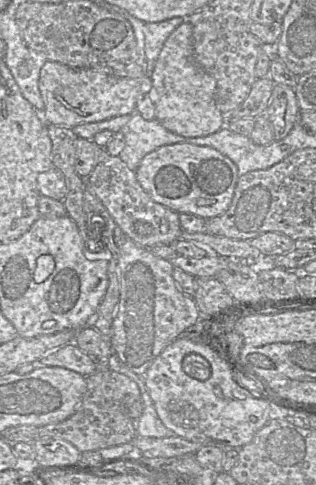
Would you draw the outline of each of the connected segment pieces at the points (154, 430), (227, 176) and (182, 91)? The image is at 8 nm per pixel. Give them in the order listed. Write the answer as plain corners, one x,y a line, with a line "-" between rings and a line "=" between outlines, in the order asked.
113,349
111,359
108,359
106,363
110,369
126,375
138,385
143,401
143,411
135,424
136,435
141,437
154,438
164,438
175,435
175,433
172,430
168,429
160,420
155,410
153,401
144,384
142,375
137,375
130,369
123,366
120,362
118,362
114,356
=
175,143
161,146
144,156
136,177
155,202
177,213
210,219
228,210
239,175
237,166
218,150
210,146
=
188,21
167,38
151,75
155,119
167,130
184,137
203,137
226,125
225,114
215,102
216,80
195,61
193,27

